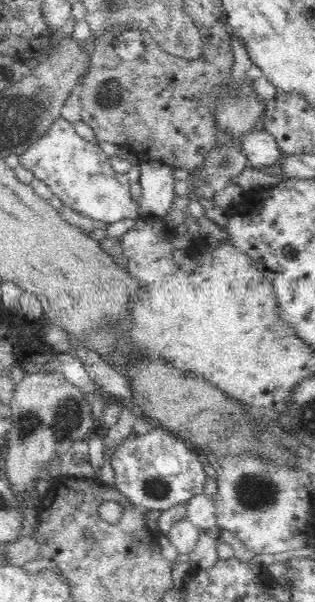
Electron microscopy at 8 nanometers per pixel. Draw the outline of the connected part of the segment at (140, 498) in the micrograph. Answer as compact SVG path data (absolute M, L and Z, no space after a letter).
M153 427L144 435L128 435L114 449L112 459L106 462L114 469L116 489L137 509L157 509L162 512L204 493L207 475L198 458L198 451L190 442L164 428Z

